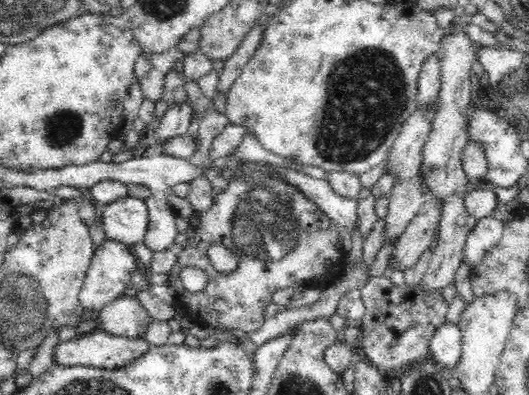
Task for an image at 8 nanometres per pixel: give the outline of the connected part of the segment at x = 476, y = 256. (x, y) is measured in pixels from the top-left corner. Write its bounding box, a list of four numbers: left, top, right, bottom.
[462,217,504,269]

